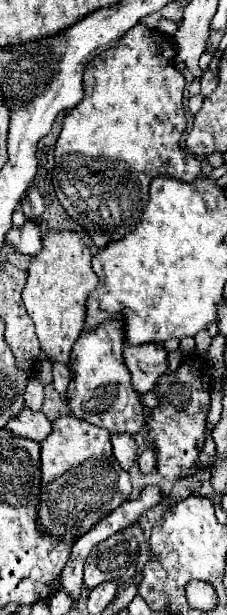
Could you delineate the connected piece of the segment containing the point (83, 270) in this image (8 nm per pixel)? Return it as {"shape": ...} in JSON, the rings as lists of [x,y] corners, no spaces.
{"shape":[[[70,230],[48,232],[42,236],[42,252],[30,260],[28,284],[22,292],[24,306],[36,324],[36,336],[52,362],[68,364],[70,348],[84,330],[84,304],[98,286],[98,276],[90,266],[90,248]]]}

